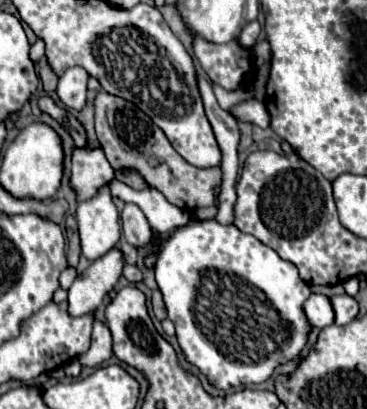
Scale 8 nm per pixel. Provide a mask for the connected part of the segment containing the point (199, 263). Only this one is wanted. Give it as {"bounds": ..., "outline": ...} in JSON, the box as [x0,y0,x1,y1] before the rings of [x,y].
{"bounds":[156,220,312,390],"outline":[[[206,220],[206,222],[194,222],[194,224],[188,224],[188,226],[182,226],[178,230],[172,232],[172,238],[164,244],[164,248],[160,250],[160,256],[158,256],[158,262],[156,262],[156,282],[158,282],[158,288],[164,296],[164,304],[166,304],[166,310],[168,310],[168,318],[174,322],[176,326],[176,338],[178,338],[178,344],[184,352],[184,358],[196,366],[212,386],[220,388],[220,390],[230,390],[230,388],[236,388],[236,386],[248,386],[248,384],[260,384],[264,380],[268,380],[276,366],[288,362],[288,360],[294,360],[302,348],[306,346],[308,342],[308,334],[312,330],[304,310],[302,310],[302,304],[308,300],[308,296],[312,294],[308,284],[298,276],[298,270],[292,262],[288,260],[282,260],[270,246],[262,244],[258,238],[250,236],[250,234],[244,234],[240,232],[234,224],[218,224],[216,220]]]}

